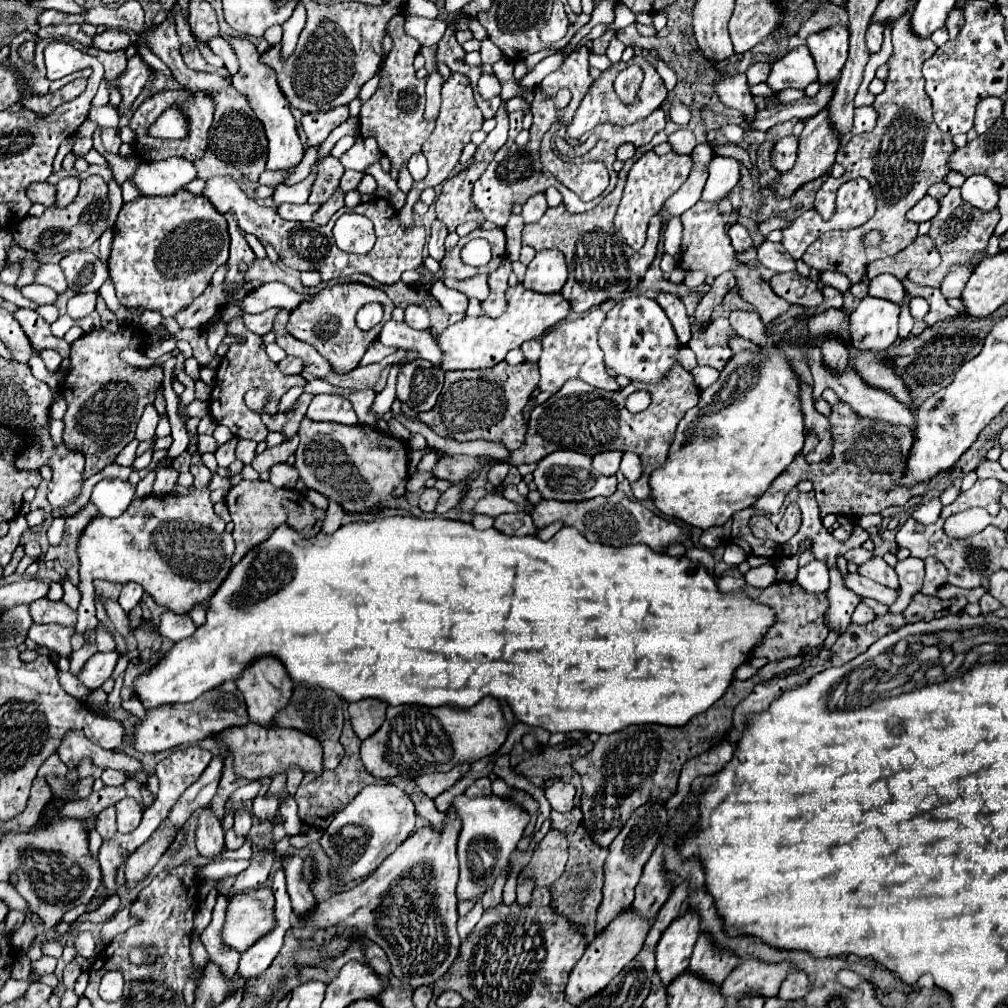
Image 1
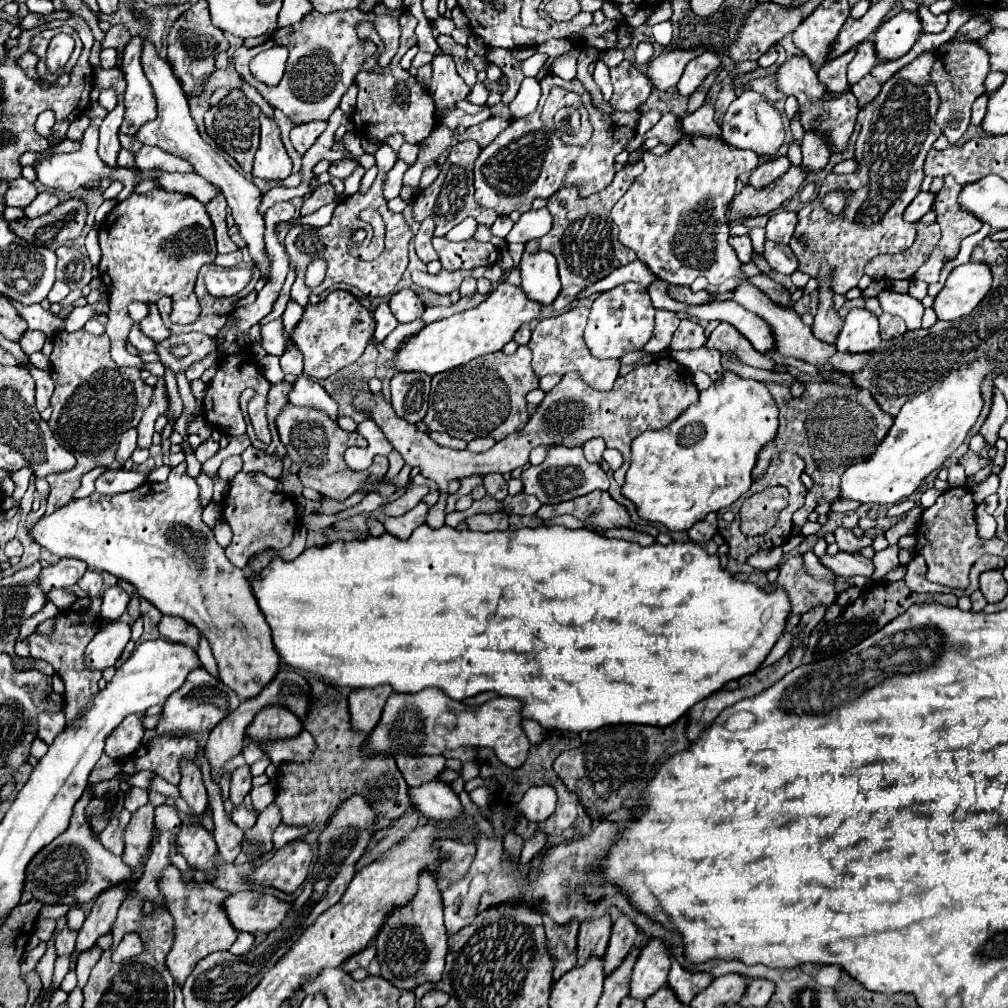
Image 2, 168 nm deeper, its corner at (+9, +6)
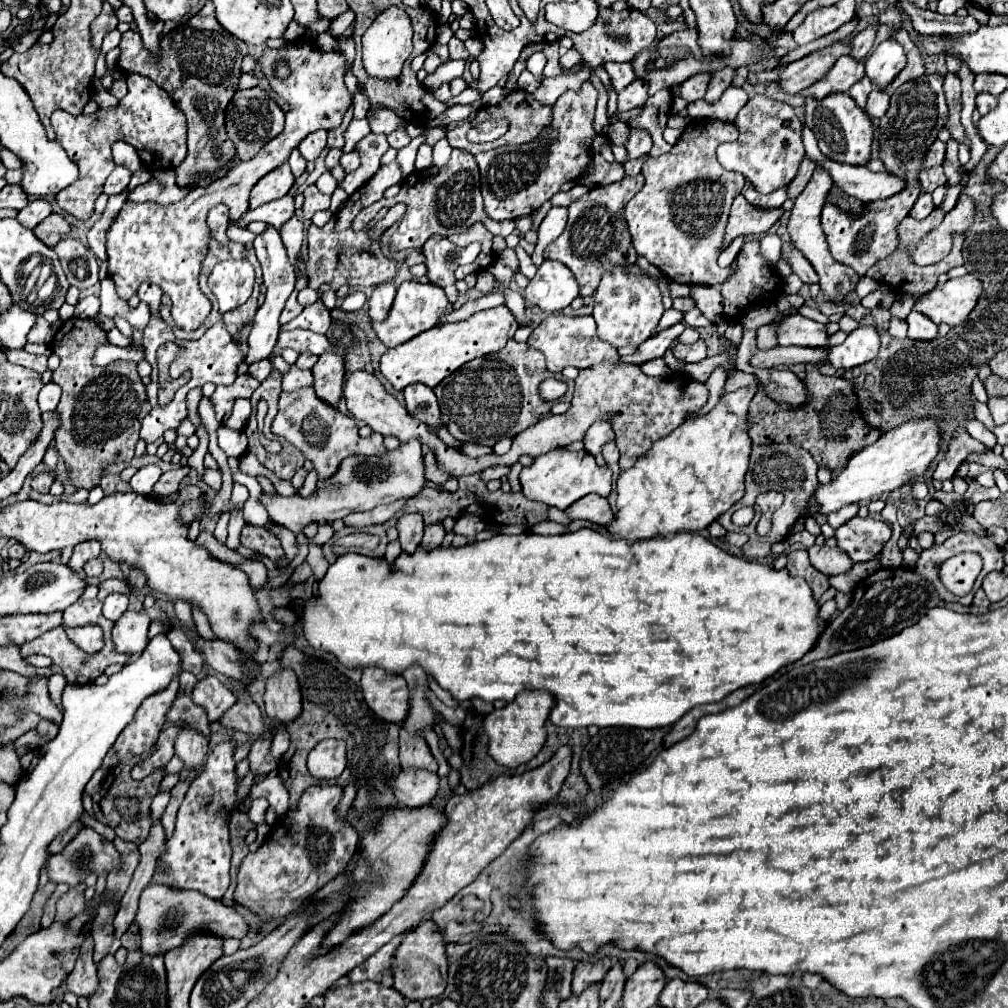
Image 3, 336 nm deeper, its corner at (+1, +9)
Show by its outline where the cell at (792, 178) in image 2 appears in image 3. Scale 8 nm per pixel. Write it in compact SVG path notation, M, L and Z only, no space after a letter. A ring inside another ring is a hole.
M741 194L733 200L729 222L725 228L725 242L721 248L729 246L737 236L753 236L753 234L765 234L779 218L783 210L759 210L751 206Z

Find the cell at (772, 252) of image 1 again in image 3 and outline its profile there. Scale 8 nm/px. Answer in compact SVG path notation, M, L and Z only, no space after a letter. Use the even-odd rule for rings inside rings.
M785 242L785 244L783 244L783 256L789 260L793 272L795 272L805 284L819 284L817 272L813 270L811 262L809 262L791 242Z

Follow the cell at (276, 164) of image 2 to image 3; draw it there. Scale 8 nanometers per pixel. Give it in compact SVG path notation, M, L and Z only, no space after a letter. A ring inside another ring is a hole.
M283 164L279 168L275 168L273 172L265 174L265 178L261 178L253 190L251 190L251 200L249 200L249 210L265 204L265 202L271 202L271 200L277 200L281 196L285 196L291 186L295 184L295 178L291 174L291 168L289 164Z

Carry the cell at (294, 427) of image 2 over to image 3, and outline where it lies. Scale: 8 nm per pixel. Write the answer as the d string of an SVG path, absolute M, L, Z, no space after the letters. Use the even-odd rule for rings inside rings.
M311 386L295 390L295 392L281 392L279 414L271 426L271 432L275 436L285 438L295 448L299 448L305 454L305 458L315 464L319 478L333 476L337 472L339 462L347 456L353 456L353 454L377 456L377 454L385 452L381 434L371 434L369 438L361 438L357 434L355 420L351 416L345 416L339 410L327 406L323 400L319 400Z

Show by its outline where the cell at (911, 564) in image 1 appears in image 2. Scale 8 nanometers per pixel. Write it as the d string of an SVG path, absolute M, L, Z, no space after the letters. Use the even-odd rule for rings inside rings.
M887 547L883 551L877 551L875 557L873 557L873 563L875 563L875 575L873 575L873 581L881 581L889 571L897 569L901 563L899 563L899 547Z

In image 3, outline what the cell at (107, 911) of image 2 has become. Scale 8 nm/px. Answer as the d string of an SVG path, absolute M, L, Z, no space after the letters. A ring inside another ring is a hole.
M83 948L83 956L77 958L75 970L67 978L65 992L73 992L77 998L89 998L97 990L97 966L93 962L93 948Z

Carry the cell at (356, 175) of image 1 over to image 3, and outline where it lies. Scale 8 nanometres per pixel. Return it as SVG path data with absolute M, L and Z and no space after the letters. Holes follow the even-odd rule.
M353 150L353 152L345 152L343 156L341 156L341 166L345 168L345 172L353 172L353 170L357 170L359 168L359 154L357 154L357 150Z

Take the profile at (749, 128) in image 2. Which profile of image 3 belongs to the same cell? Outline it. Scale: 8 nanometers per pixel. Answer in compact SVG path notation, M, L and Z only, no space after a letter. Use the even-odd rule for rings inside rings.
M755 96L739 110L735 126L739 130L739 138L729 146L717 148L719 164L727 170L743 174L759 194L769 194L777 188L789 186L805 156L801 142L803 122L795 116L793 108L767 96Z

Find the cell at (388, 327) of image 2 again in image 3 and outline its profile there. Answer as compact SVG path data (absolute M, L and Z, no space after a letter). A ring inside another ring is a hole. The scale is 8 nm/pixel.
M385 282L385 286L375 286L373 294L369 296L369 316L371 320L383 320L389 314L389 308L395 298L395 286Z

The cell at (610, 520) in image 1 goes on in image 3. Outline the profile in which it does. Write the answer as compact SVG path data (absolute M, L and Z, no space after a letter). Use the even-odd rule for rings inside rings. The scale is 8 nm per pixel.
M589 494L589 496L581 498L581 502L575 502L573 506L569 506L567 516L571 520L591 520L591 522L603 524L603 526L613 522L613 512L609 508L607 498L601 498L597 494Z

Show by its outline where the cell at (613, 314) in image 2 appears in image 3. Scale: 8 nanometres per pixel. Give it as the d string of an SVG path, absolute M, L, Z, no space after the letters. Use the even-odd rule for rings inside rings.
M637 264L615 266L615 270L609 270L601 276L599 288L593 296L593 318L597 322L597 334L603 342L615 348L627 344L639 346L651 336L661 316L661 290L657 282L651 276L647 276Z

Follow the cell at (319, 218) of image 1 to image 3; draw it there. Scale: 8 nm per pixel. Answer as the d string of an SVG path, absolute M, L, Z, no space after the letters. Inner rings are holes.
M307 186L303 190L303 196L305 196L305 204L303 204L303 214L305 218L313 218L315 212L319 210L329 210L329 202L331 202L331 196L325 196L317 190L317 186Z

